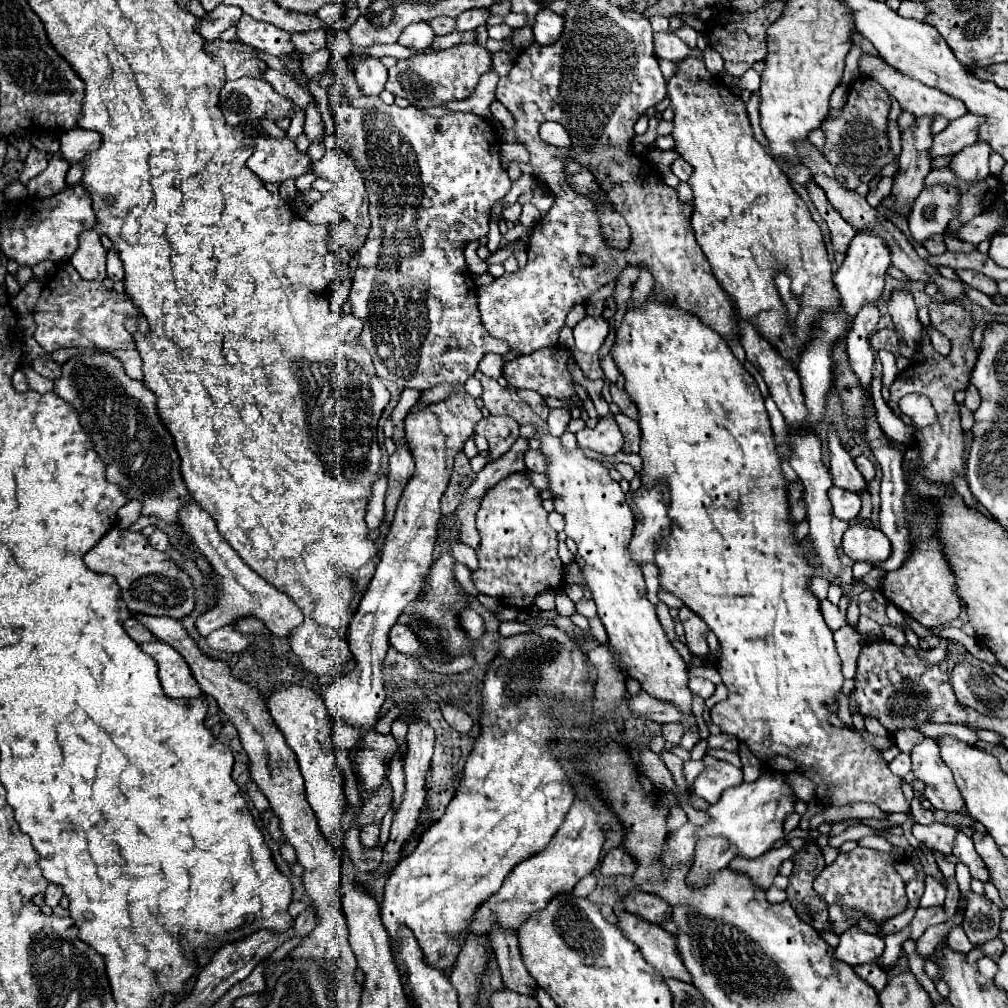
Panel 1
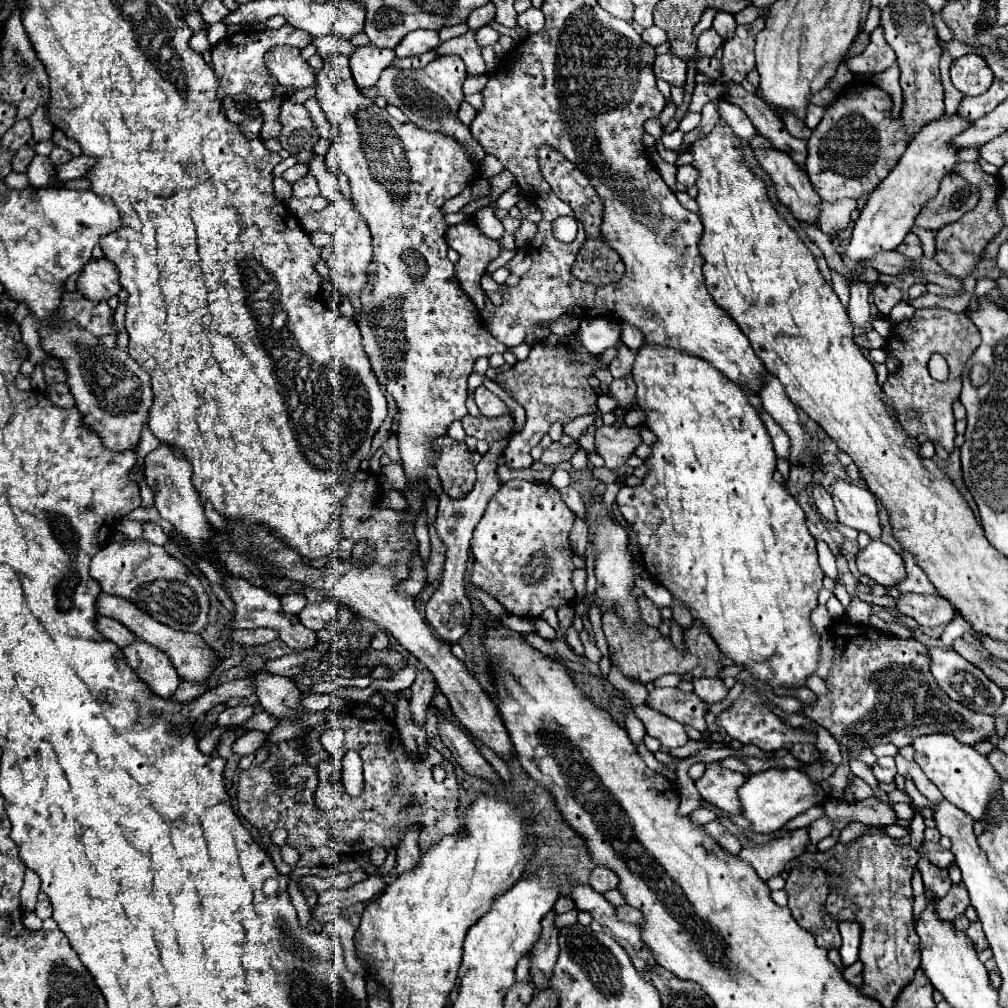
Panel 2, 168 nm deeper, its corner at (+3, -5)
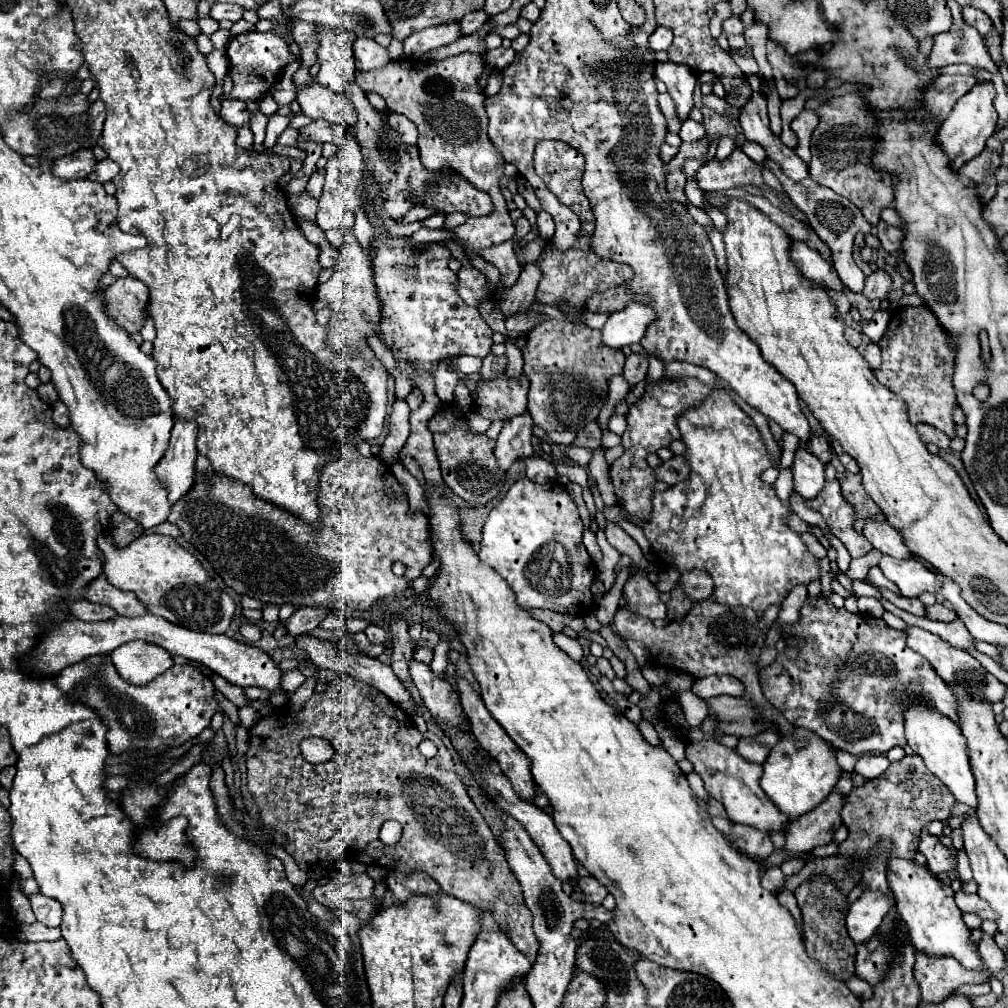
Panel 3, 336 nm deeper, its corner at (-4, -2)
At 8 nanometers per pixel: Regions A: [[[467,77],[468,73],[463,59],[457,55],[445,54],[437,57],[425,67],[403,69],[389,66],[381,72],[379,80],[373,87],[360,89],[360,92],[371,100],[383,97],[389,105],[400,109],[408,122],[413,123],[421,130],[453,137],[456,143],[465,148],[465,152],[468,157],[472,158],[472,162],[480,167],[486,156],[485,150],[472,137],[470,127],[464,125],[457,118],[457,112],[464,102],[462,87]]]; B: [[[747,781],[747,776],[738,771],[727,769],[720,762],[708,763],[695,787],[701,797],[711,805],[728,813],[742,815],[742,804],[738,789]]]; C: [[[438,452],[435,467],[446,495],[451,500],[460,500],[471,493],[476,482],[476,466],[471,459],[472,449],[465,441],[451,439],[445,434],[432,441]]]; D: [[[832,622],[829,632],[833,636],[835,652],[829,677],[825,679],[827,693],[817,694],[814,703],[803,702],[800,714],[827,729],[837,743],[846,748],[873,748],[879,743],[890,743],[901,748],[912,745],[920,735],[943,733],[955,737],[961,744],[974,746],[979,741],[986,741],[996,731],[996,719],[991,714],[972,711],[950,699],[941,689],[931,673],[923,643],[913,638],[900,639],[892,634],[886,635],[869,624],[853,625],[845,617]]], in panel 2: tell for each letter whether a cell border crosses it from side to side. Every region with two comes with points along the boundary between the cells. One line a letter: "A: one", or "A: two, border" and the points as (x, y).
A: one
B: one
C: one
D: one

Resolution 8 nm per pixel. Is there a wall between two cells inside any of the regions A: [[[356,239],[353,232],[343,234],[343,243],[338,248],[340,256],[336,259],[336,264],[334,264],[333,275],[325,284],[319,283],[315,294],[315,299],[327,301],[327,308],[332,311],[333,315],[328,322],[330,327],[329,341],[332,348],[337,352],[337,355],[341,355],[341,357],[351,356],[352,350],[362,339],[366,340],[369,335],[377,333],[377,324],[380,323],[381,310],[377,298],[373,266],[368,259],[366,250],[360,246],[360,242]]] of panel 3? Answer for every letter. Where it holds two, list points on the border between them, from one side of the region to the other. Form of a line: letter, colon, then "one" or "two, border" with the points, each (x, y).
A: one

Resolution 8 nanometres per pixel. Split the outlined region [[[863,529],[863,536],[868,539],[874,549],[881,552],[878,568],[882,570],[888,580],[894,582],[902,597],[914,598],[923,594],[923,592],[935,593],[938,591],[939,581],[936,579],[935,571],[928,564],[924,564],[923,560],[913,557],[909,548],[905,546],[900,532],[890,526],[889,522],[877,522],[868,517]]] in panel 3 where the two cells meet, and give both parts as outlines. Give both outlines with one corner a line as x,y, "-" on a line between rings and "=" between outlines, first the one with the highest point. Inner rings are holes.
868,517
863,529
863,536
879,552
889,554
893,558
906,559
913,557
909,548
905,546
900,532
890,526
889,522
877,522
=
881,553
877,566
894,582
904,598
918,597
923,592
935,593
939,589
935,571
918,557
900,559

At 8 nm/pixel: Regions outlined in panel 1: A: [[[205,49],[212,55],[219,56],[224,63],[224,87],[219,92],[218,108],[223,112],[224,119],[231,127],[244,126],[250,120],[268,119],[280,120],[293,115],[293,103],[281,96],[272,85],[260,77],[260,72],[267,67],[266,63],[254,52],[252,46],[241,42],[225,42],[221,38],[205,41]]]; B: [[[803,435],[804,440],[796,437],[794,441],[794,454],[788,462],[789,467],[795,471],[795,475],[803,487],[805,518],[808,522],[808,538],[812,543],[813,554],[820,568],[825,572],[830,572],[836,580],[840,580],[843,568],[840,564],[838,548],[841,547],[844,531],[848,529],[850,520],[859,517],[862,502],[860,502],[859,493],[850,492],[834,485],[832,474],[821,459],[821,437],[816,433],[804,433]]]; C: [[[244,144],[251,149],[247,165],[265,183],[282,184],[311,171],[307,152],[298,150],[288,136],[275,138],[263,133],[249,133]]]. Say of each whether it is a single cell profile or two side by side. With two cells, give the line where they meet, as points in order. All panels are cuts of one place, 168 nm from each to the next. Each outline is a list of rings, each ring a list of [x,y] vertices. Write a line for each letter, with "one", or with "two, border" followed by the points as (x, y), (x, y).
A: two, border (260, 78), (243, 75), (227, 81)
B: two, border (834, 485), (827, 492), (831, 511), (839, 519), (848, 522)
C: one

